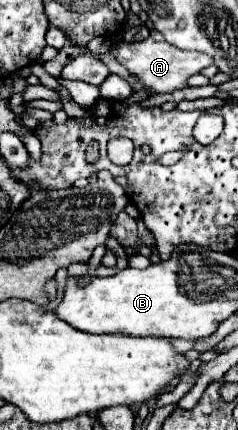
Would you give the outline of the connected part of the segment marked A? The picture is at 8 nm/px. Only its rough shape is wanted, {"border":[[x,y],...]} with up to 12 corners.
{"border":[[152,30],[110,54],[152,92],[186,88],[212,64]]}

